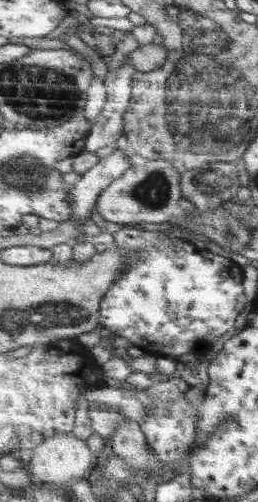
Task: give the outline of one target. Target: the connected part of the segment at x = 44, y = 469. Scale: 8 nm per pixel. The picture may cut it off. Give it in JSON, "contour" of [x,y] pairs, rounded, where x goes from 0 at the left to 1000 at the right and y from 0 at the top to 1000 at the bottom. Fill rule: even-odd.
{"contour":[[[236,863],[140,890],[105,928],[143,962],[252,968],[329,954],[360,930],[360,896],[337,876]]]}

